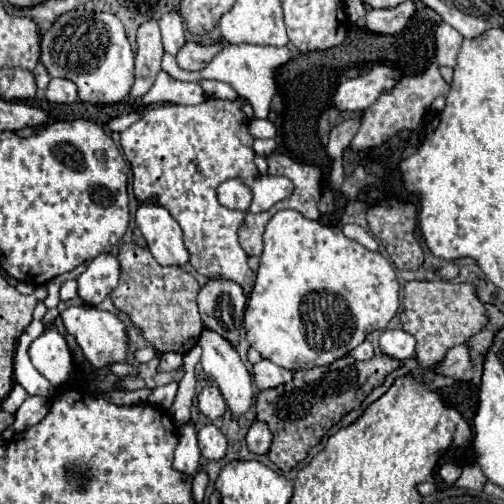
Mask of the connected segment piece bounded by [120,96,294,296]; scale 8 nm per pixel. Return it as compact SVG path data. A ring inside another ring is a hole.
M208 98L206 102L198 106L180 106L180 104L162 104L148 108L142 118L132 124L128 130L120 134L120 144L122 150L132 166L134 174L134 196L138 204L160 204L164 206L170 216L182 226L184 232L184 242L190 252L190 264L194 270L206 278L220 278L220 280L232 280L242 286L244 294L248 296L254 288L254 272L246 264L246 252L242 250L238 242L238 228L244 222L244 212L240 210L228 210L218 204L216 200L216 188L230 180L230 178L240 178L254 194L250 210L248 212L266 212L272 208L276 202L286 200L294 192L294 184L286 176L262 176L254 164L254 150L252 150L252 134L248 132L248 118L244 114L244 98L234 98L234 100L222 100L222 98Z

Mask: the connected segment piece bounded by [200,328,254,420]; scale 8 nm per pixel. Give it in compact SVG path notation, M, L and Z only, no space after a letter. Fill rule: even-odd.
M204 328L202 336L200 336L200 346L202 346L202 358L200 358L200 364L202 364L202 370L216 382L216 386L220 388L226 404L228 404L228 410L232 412L232 418L238 420L250 406L252 406L252 376L250 372L246 370L246 366L242 364L238 352L234 348L230 348L230 342L222 340L222 336L218 336L216 332L210 332Z

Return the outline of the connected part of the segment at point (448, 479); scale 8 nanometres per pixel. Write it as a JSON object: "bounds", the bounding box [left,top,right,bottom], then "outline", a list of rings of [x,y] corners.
{"bounds":[438,463,461,487],"outline":[[[445,463],[443,464],[438,471],[438,476],[447,484],[447,486],[452,487],[455,481],[461,475],[461,468],[454,465]]]}

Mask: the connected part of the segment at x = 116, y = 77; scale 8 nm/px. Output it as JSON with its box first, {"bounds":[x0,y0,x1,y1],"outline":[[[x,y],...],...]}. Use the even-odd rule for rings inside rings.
{"bounds":[40,10,134,104],"outline":[[[74,10],[62,14],[40,38],[40,62],[50,76],[68,78],[78,86],[78,96],[90,104],[122,102],[134,84],[134,52],[122,22],[108,12]]]}

